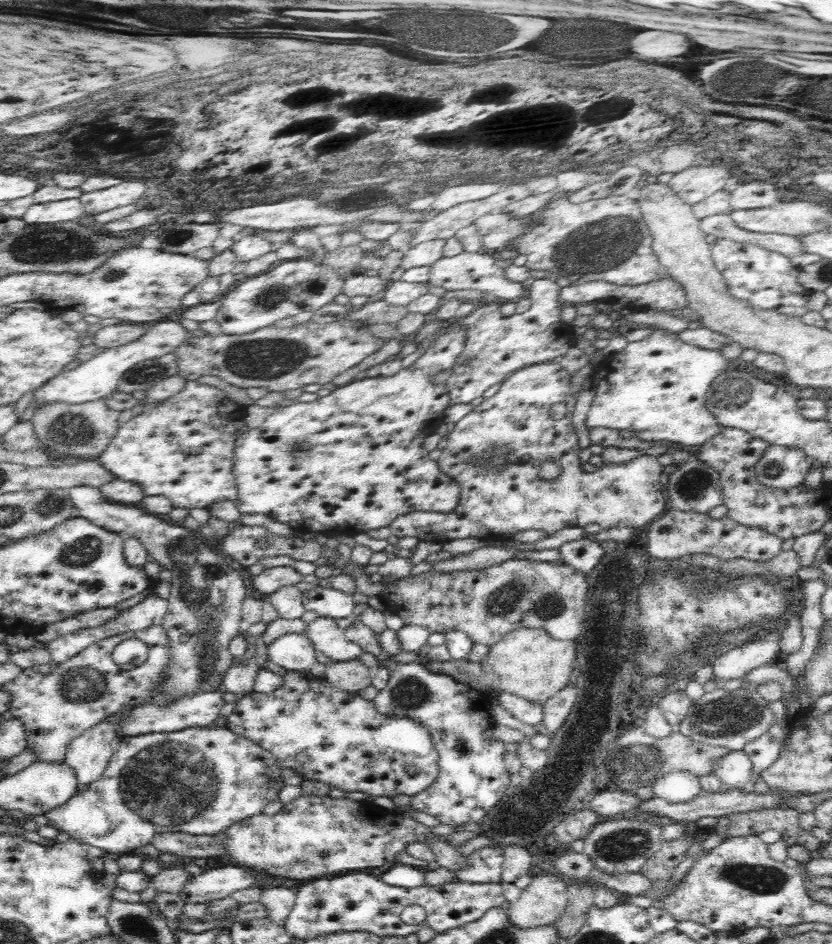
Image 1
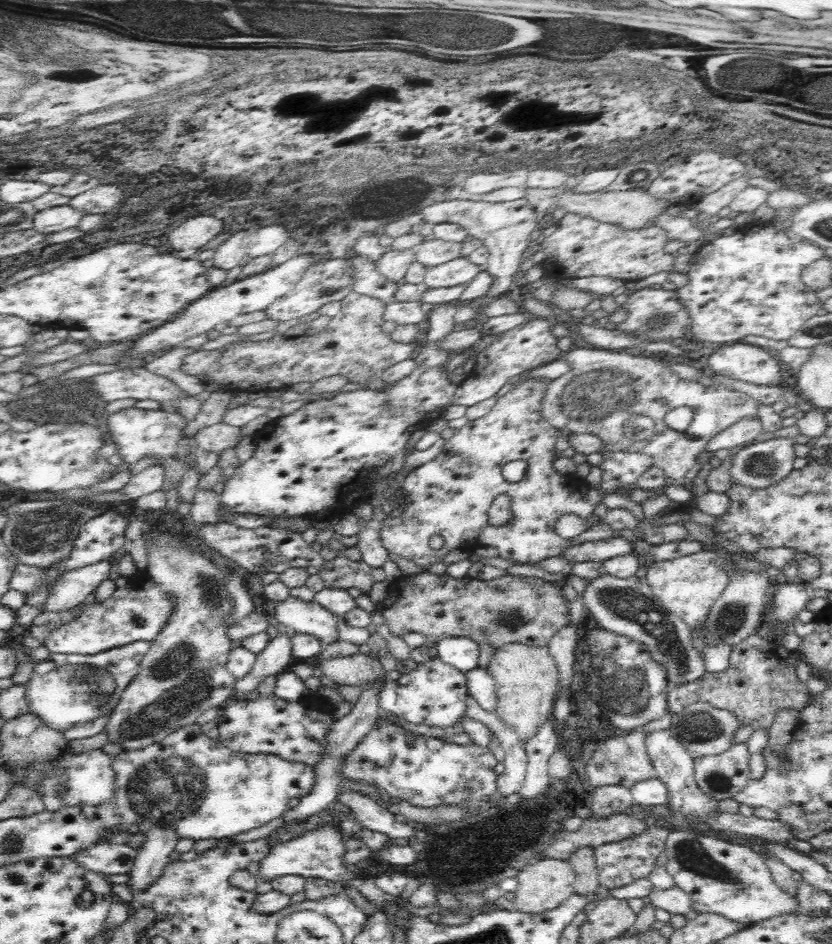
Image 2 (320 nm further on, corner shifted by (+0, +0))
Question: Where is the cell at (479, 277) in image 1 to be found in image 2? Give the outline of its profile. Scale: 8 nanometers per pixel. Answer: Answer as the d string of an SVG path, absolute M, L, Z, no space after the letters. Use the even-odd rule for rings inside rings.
M466 257L456 258L434 268L428 267L423 283L428 286L428 289L453 288L469 282L482 269L469 262Z

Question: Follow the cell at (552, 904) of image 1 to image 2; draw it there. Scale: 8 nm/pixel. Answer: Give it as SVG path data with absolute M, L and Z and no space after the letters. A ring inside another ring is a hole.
M542 859L530 866L527 865L526 868L518 870L517 879L519 883L517 884L517 889L515 890L514 909L524 913L532 914L541 913L545 910L552 910L576 893L575 882L577 874L569 861Z

